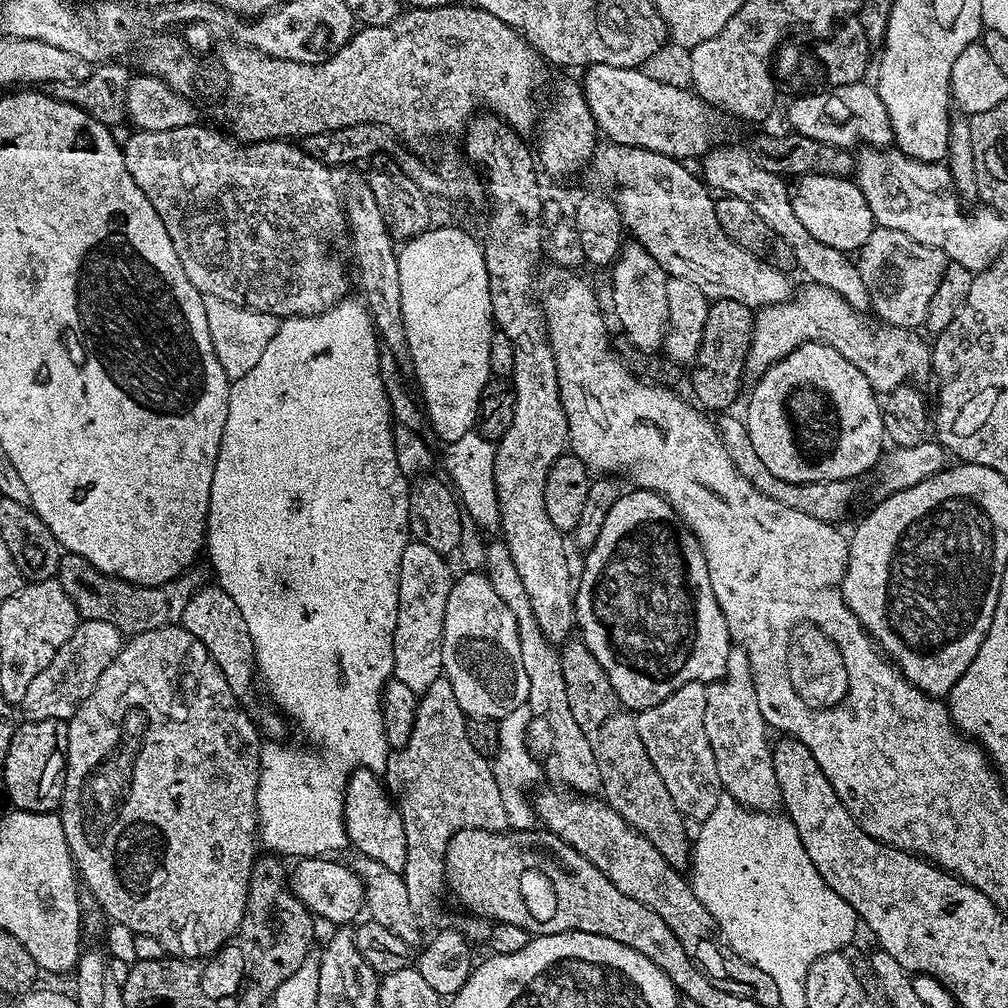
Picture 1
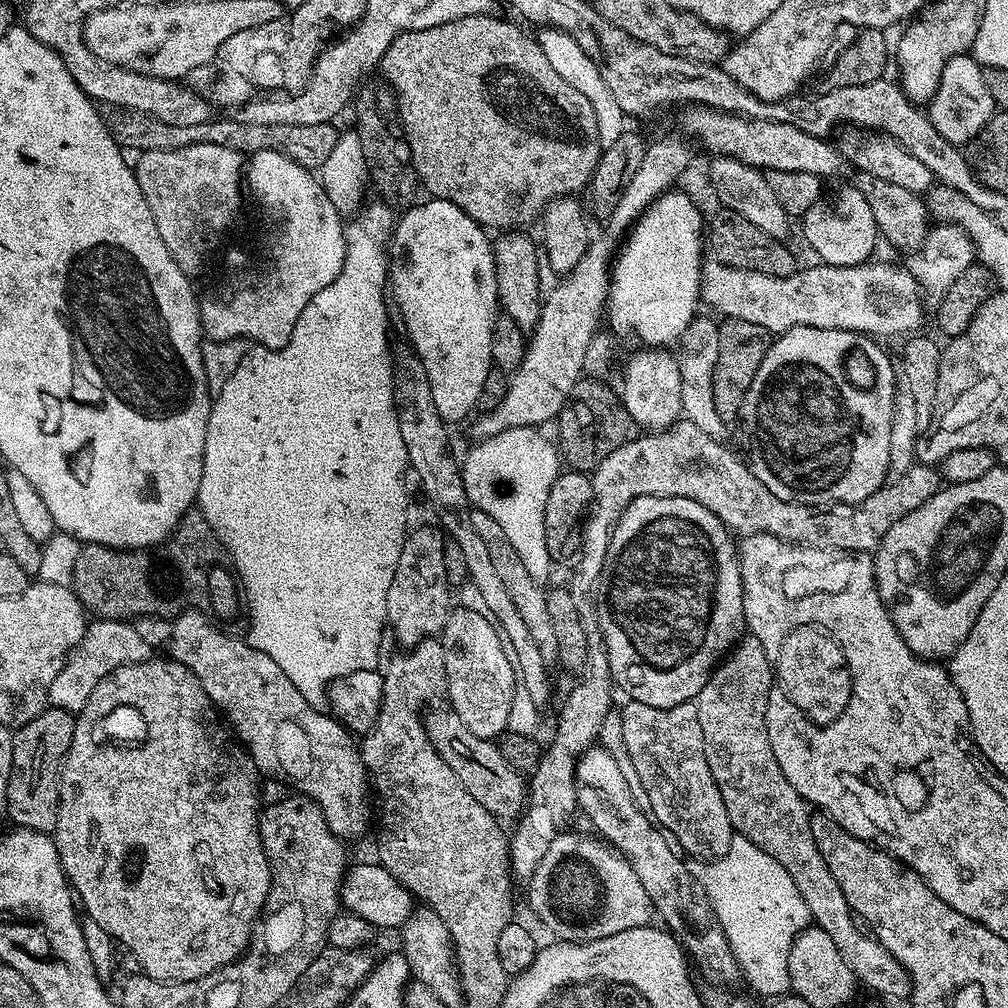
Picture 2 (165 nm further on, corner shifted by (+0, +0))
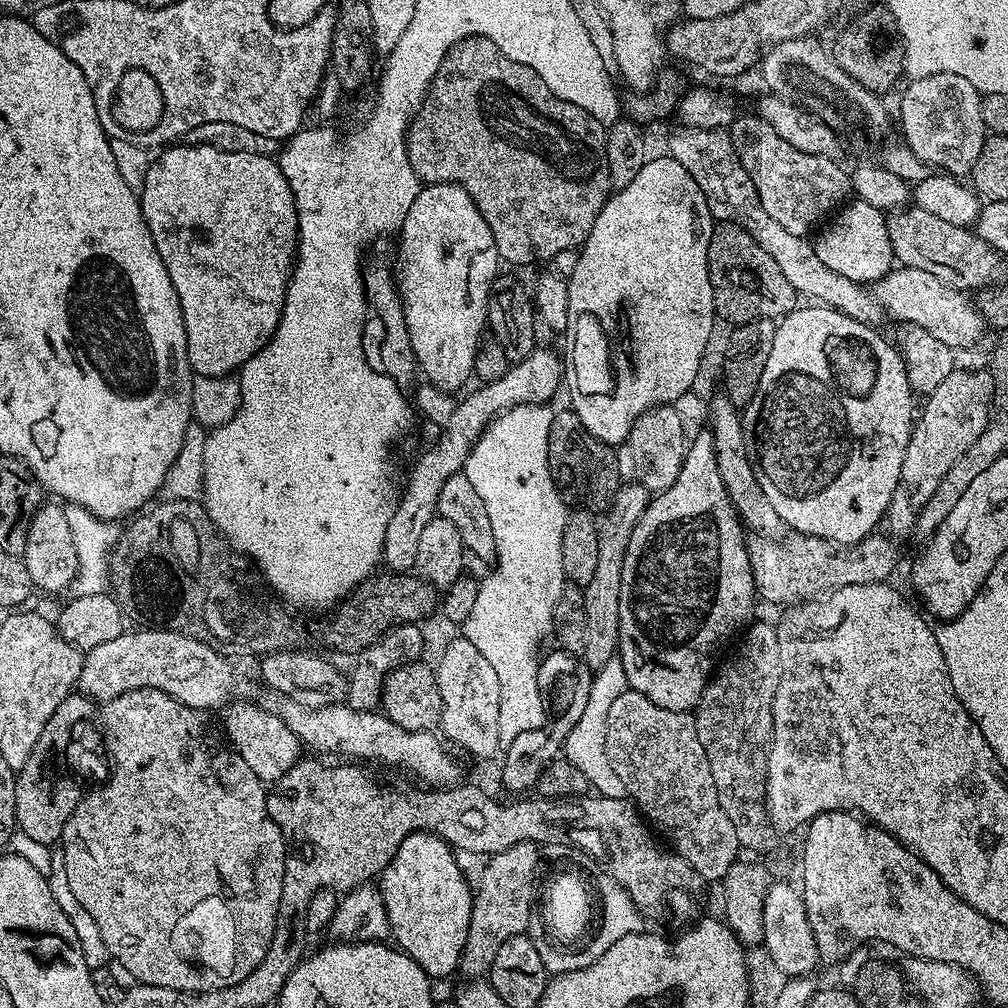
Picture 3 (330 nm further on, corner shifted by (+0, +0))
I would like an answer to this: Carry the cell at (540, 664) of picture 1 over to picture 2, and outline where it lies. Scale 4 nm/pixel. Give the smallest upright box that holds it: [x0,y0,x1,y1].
[472,508,558,661]

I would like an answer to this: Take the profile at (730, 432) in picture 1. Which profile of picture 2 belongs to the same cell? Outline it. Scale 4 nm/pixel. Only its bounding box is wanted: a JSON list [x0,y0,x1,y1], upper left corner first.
[508,418,929,882]

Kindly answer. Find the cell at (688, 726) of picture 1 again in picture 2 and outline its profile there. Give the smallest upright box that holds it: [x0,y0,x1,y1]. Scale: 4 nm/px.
[619,700,734,861]

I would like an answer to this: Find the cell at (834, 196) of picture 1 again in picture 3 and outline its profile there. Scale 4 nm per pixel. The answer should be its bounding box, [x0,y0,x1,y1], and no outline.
[814,199,894,285]

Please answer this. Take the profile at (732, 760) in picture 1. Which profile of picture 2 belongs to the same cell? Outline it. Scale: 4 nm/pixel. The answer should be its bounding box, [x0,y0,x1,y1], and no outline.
[694,634,912,1001]

